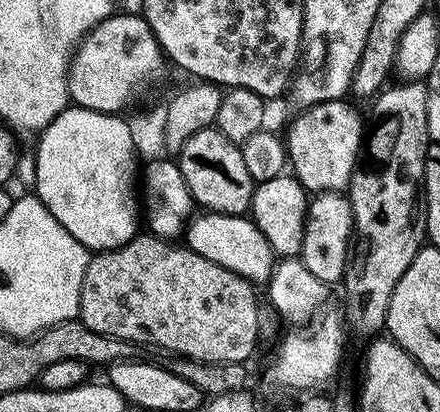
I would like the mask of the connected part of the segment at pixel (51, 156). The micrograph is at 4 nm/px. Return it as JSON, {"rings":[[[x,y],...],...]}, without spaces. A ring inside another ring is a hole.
{"rings":[[[68,107],[47,124],[40,137],[43,138],[39,141],[37,196],[55,218],[63,222],[65,231],[89,251],[119,249],[134,239],[141,209],[137,204],[137,156],[128,122],[119,115]]]}

